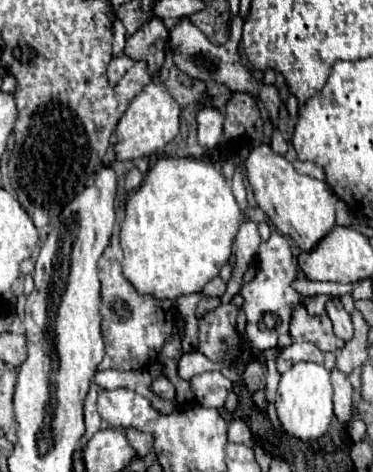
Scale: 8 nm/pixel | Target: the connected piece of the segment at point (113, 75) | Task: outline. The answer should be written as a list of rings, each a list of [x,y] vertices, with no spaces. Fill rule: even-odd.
[[[122,57],[122,59],[112,59],[108,65],[108,83],[114,87],[118,85],[118,81],[124,77],[124,73],[134,65],[132,59]]]

